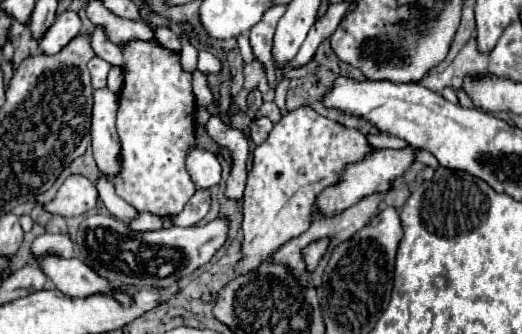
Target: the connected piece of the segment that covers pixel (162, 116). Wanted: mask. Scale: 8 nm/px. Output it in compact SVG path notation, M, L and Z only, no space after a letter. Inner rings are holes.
M133 40L123 48L125 54L125 86L119 94L119 112L117 112L117 132L121 138L121 174L117 178L109 178L113 186L117 186L117 194L125 202L129 202L139 212L151 212L157 216L175 216L183 210L189 198L195 194L195 184L191 182L185 170L185 156L191 146L195 146L193 138L193 114L195 114L195 98L191 88L191 74L181 70L179 54L163 48L155 42Z

